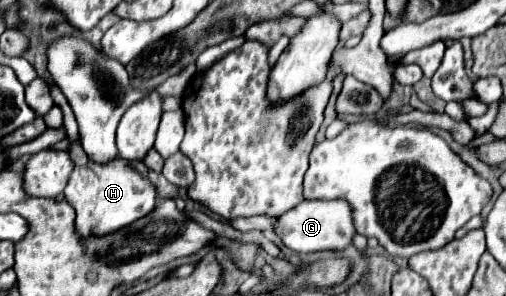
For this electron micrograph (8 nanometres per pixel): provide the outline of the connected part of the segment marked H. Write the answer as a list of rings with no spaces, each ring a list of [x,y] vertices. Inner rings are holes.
[[[79,143],[71,145],[71,155],[75,159],[75,171],[71,173],[71,179],[65,187],[65,201],[77,213],[75,231],[79,237],[111,235],[113,231],[135,223],[137,219],[149,215],[149,211],[155,209],[155,185],[149,179],[141,177],[137,171],[133,171],[125,159],[119,157],[107,165],[93,163],[87,159]]]

